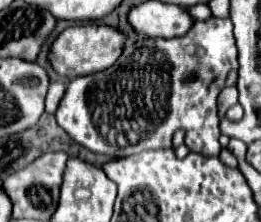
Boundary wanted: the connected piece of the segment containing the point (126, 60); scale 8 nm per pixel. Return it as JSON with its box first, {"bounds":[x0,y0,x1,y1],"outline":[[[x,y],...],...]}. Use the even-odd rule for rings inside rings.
{"bounds":[55,17,237,157],"outline":[[[229,17],[197,21],[187,35],[177,39],[141,37],[125,45],[117,63],[107,71],[69,83],[55,113],[57,123],[73,141],[111,157],[169,147],[177,129],[185,131],[185,145],[191,151],[215,157],[221,151],[217,95],[223,87],[237,83],[237,69]]]}

